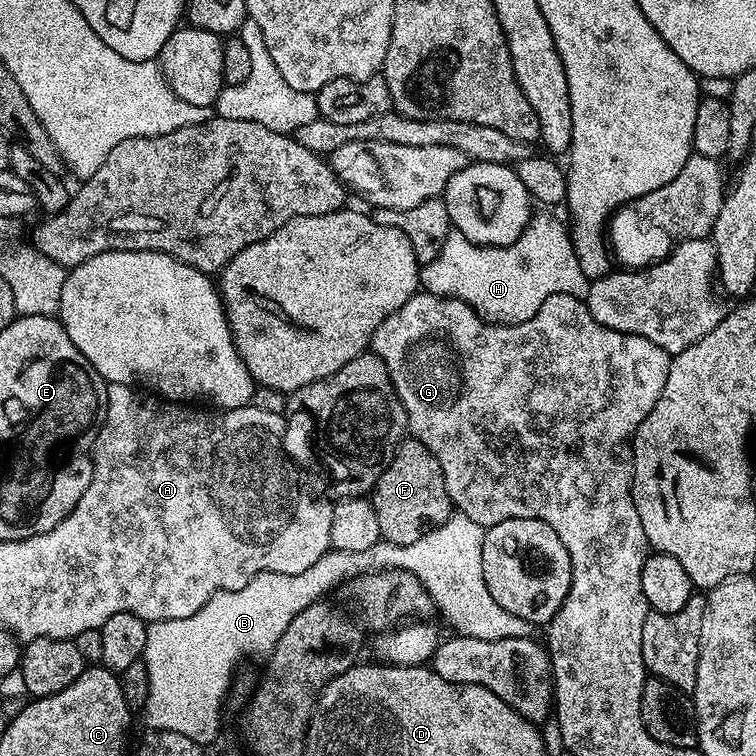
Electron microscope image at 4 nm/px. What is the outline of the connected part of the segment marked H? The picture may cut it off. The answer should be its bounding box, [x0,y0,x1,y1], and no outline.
[420,214,586,324]

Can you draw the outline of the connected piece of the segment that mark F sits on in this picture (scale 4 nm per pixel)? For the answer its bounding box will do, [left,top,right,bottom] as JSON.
[370,438,454,544]

